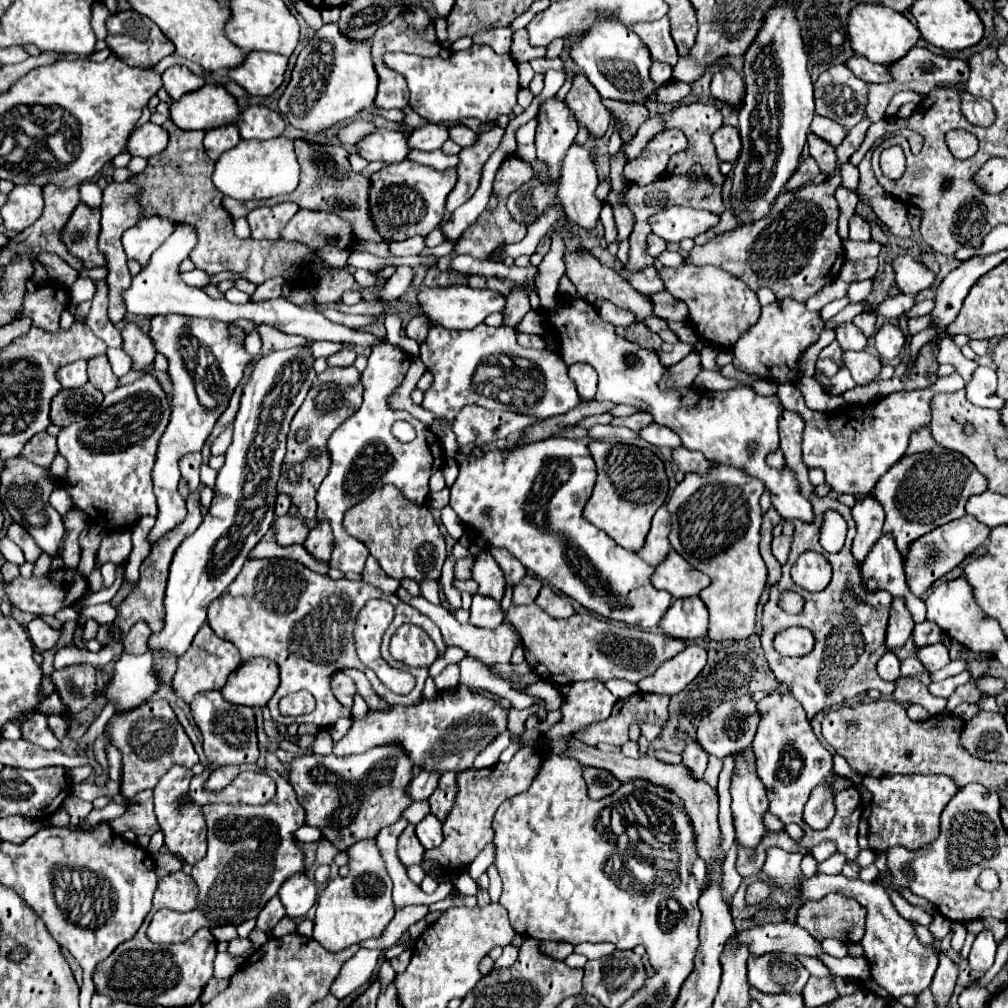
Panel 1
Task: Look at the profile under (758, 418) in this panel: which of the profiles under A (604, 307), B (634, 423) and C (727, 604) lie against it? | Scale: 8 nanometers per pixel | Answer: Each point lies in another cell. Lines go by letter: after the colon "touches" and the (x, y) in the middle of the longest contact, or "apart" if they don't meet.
A: touches (601, 317)
B: touches (648, 414)
C: touches (746, 473)

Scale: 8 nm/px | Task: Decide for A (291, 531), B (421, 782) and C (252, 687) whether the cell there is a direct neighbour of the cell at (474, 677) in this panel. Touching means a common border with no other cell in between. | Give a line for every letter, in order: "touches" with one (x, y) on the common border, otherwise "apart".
A: apart
B: apart
C: apart

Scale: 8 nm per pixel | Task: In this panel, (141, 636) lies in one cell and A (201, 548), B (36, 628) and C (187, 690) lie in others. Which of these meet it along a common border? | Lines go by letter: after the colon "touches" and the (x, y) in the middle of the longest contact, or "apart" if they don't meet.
A: touches (147, 641)
B: apart
C: apart

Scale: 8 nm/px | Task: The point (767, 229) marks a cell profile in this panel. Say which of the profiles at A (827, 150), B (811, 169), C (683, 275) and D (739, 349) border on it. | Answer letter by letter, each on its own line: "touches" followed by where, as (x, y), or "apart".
A: touches (834, 164)
B: touches (800, 187)
C: touches (726, 271)
D: touches (791, 298)

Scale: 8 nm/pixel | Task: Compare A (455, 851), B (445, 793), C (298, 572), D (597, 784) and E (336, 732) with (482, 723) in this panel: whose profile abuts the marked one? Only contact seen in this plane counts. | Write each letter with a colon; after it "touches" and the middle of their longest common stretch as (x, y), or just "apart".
A: touches (465, 769)
B: touches (449, 771)
C: touches (407, 705)
D: apart
E: touches (345, 733)

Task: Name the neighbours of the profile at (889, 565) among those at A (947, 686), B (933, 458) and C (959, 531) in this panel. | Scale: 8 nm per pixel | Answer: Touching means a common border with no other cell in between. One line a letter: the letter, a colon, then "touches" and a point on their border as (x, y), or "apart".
A: apart
B: touches (895, 544)
C: touches (906, 582)

